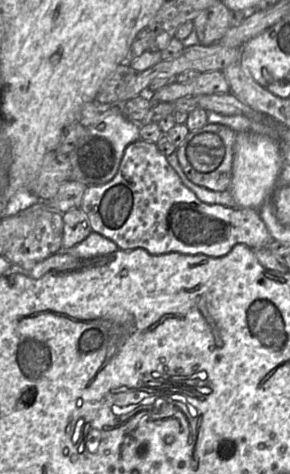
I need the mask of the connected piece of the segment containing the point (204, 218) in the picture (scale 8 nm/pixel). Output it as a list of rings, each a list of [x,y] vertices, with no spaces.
[[[141,139],[126,147],[119,170],[111,181],[86,188],[80,208],[87,214],[92,231],[112,240],[119,249],[142,248],[152,255],[177,252],[222,257],[236,244],[245,244],[251,249],[256,249],[266,247],[274,240],[258,210],[202,202],[182,183],[168,163],[167,157],[158,150],[156,143]]]

